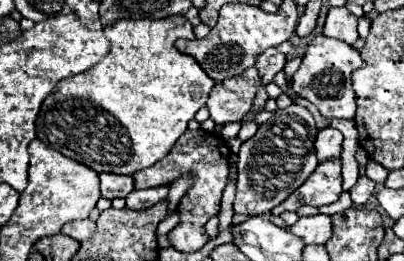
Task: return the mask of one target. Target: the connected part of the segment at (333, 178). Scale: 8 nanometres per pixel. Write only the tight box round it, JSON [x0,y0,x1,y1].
[272,159,342,215]

